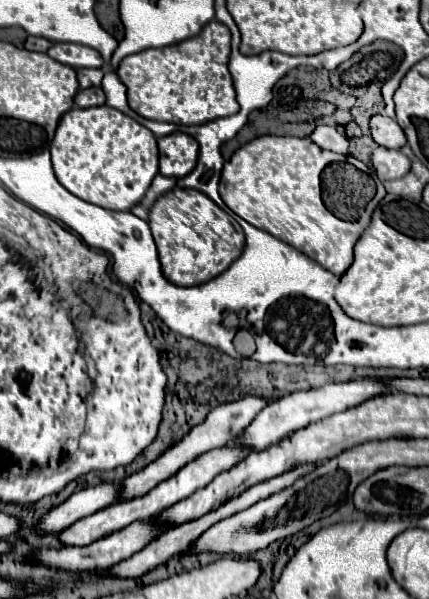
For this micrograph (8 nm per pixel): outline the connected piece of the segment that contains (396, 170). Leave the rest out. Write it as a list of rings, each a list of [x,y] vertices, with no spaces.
[[[378,146],[372,152],[372,166],[382,182],[396,180],[406,176],[406,172],[410,170],[410,158],[404,156],[400,150],[388,150],[384,146]]]

